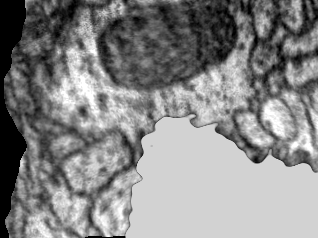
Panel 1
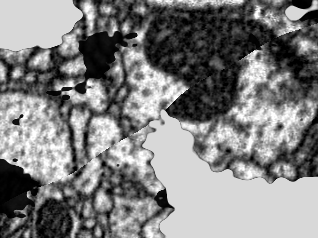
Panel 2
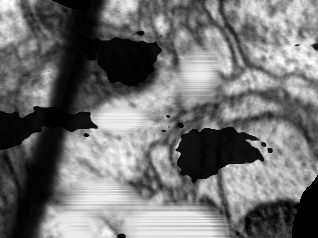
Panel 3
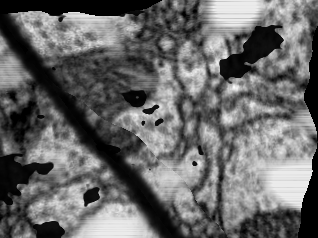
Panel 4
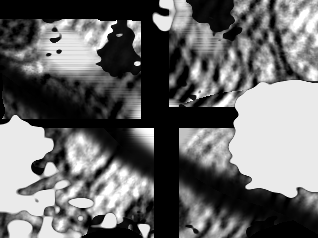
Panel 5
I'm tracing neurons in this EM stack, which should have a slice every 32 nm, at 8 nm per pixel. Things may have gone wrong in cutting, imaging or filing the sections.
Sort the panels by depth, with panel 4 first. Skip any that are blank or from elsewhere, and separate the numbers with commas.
4, 3, 1, 5, 2

